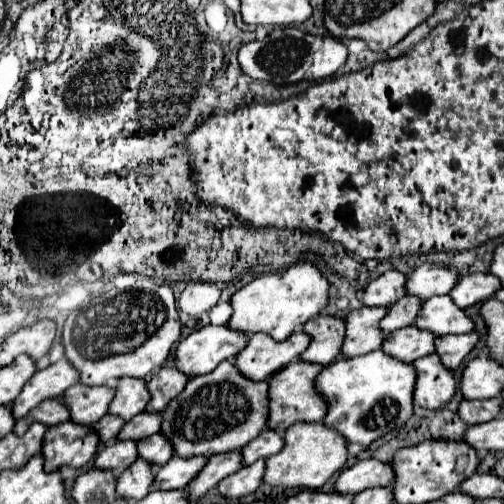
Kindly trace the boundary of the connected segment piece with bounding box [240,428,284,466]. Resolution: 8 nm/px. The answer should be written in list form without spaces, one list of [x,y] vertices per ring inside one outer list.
[[[264,428],[260,432],[260,438],[254,438],[252,442],[248,442],[248,446],[244,446],[244,450],[240,450],[242,466],[250,466],[260,458],[270,458],[272,454],[280,452],[282,446],[284,446],[284,438],[274,430]]]

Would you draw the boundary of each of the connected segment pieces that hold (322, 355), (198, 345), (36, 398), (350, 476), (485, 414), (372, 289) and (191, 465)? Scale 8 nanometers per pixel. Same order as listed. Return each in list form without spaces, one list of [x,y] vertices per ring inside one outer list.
[[[316,316],[308,320],[302,330],[310,336],[310,346],[300,354],[300,360],[328,366],[340,356],[344,340],[344,320],[336,316]]]
[[[204,326],[182,338],[174,362],[188,378],[212,372],[222,360],[232,360],[246,346],[246,336],[226,326]]]
[[[66,358],[36,372],[32,376],[32,382],[28,382],[28,386],[24,386],[20,398],[16,398],[16,402],[10,406],[14,420],[24,418],[42,400],[62,396],[68,386],[78,382],[78,376],[80,376],[78,370]]]
[[[368,458],[368,460],[362,460],[362,462],[342,470],[338,480],[334,482],[334,492],[358,494],[360,490],[366,490],[366,488],[390,486],[392,480],[394,480],[394,474],[392,474],[390,464]]]
[[[492,398],[492,400],[462,400],[458,406],[458,416],[472,424],[482,424],[488,420],[494,420],[500,416],[500,400],[502,398]]]
[[[396,270],[384,272],[376,280],[368,282],[368,286],[362,292],[362,304],[364,306],[384,306],[384,308],[392,306],[392,302],[396,302],[398,298],[406,294],[404,282],[406,282],[404,274]]]
[[[172,456],[170,462],[166,462],[152,482],[152,490],[182,490],[186,484],[200,472],[200,468],[206,464],[206,458],[180,458]]]

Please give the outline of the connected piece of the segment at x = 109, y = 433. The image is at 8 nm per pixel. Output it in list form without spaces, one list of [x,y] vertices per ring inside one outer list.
[[[106,414],[104,418],[100,418],[100,422],[92,424],[92,430],[98,434],[98,438],[102,442],[108,442],[112,438],[116,438],[116,434],[120,432],[120,426],[124,426],[122,418],[116,418],[112,414]]]

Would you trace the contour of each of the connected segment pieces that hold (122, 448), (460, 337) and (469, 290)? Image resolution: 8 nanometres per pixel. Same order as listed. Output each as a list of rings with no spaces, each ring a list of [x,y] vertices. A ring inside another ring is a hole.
[[[126,440],[126,442],[114,442],[112,446],[106,446],[94,460],[94,466],[100,470],[110,470],[118,474],[120,470],[126,470],[136,462],[138,452],[136,452],[136,442]]]
[[[468,332],[468,334],[450,334],[450,336],[440,336],[436,340],[436,352],[444,366],[448,370],[456,370],[462,360],[470,354],[470,350],[478,342],[478,332]]]
[[[464,274],[460,276],[460,282],[456,282],[456,286],[450,290],[450,298],[456,306],[460,308],[468,308],[476,302],[484,302],[484,300],[476,300],[476,298],[490,298],[494,296],[494,292],[500,288],[500,280],[494,278],[492,274]]]

